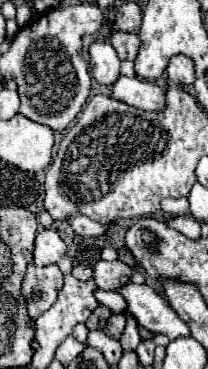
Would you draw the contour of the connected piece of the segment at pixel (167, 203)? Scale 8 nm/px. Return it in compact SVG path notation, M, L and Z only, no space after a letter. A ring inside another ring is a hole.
M166 198L166 200L160 202L160 206L162 206L162 212L172 214L172 216L174 216L174 214L180 214L180 216L188 214L188 200L186 200L186 198L178 198L178 200Z

